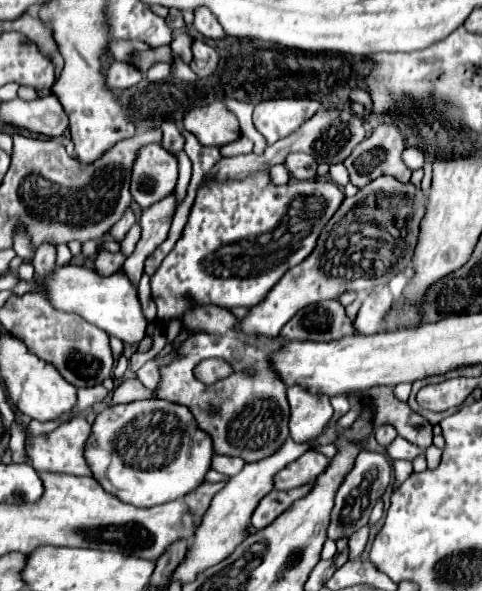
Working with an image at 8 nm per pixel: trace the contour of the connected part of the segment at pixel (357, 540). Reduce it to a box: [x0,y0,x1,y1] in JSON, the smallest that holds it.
[348,527,370,561]

